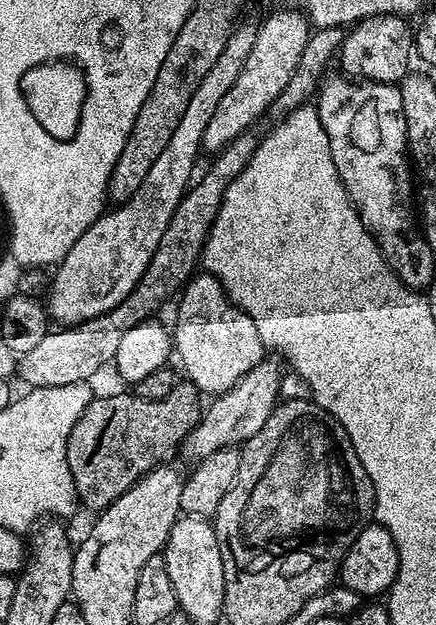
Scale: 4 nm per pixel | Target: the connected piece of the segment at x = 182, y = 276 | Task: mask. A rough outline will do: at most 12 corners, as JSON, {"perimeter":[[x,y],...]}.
{"perimeter":[[259,133],[237,135],[184,193],[138,287],[20,354],[30,388],[88,382],[123,335],[186,286]]}

